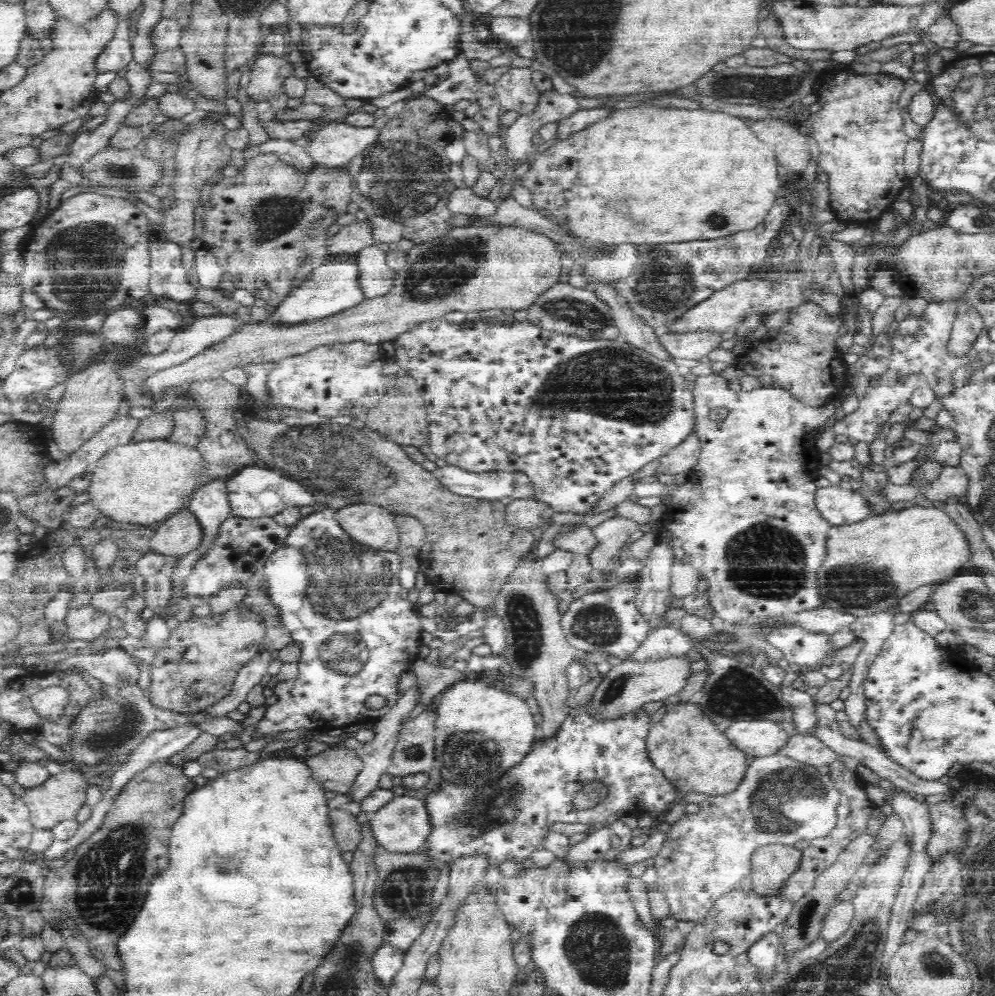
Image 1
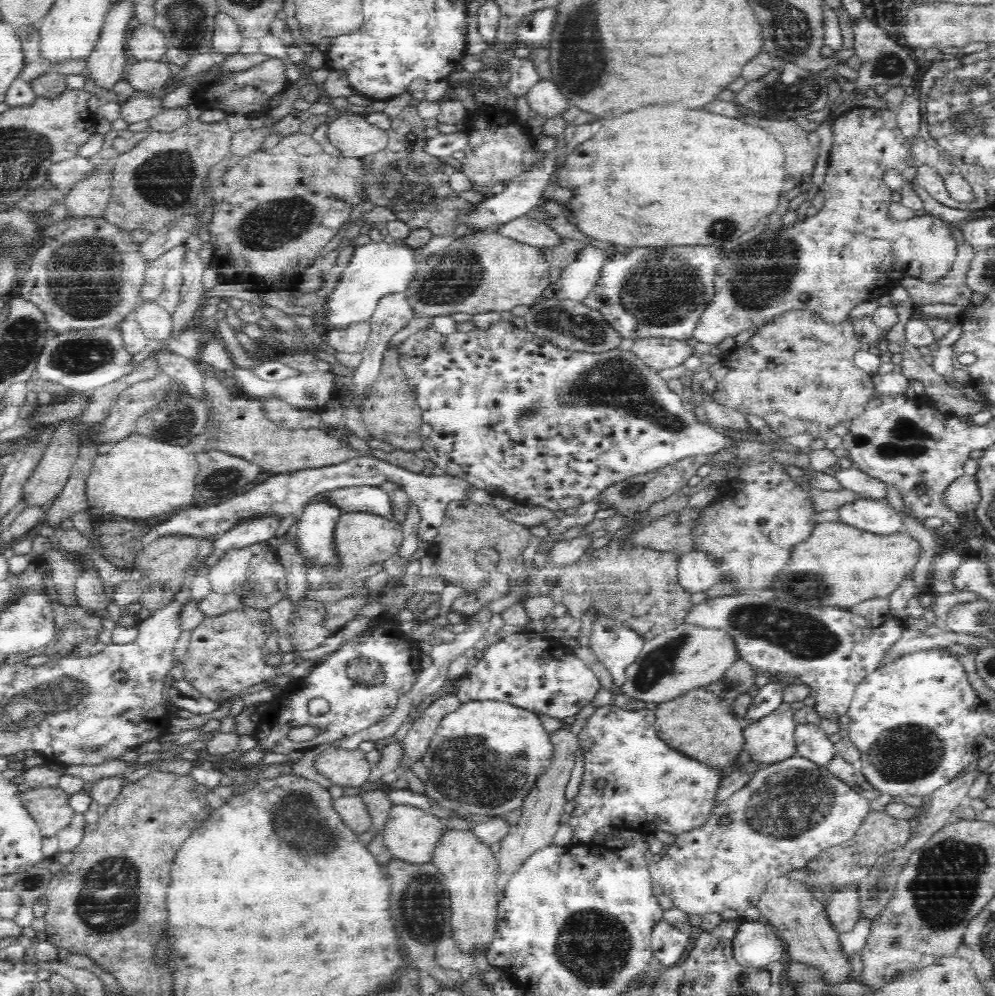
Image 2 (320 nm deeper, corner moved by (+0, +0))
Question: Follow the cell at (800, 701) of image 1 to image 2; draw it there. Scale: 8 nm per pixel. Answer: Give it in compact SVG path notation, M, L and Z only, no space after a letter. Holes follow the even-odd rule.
M816 724L794 726L794 743L797 755L808 758L817 764L826 765L836 754L835 744L830 742L826 732Z

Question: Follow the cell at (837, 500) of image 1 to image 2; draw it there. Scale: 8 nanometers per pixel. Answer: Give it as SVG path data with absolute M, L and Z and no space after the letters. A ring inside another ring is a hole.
M866 499L838 506L838 518L845 525L855 526L876 534L890 534L901 530L905 522L886 499Z

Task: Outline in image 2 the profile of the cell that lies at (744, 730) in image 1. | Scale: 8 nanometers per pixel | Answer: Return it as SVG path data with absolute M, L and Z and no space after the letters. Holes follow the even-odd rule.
M783 701L771 714L743 725L743 753L750 761L772 763L797 755L794 711L792 704Z

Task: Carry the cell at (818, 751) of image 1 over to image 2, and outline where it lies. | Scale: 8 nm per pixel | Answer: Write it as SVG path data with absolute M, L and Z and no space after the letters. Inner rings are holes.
M834 754L830 762L826 762L828 770L844 782L848 783L854 790L859 791L864 798L869 801L879 798L883 792L878 790L871 782L864 776L860 762L850 762L838 754Z

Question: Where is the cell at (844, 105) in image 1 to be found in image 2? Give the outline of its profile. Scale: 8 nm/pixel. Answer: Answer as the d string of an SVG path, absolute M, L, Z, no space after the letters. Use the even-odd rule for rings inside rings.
M852 106L830 121L830 131L832 146L825 181L820 191L825 196L824 207L815 216L795 223L787 230L767 230L742 246L733 246L728 260L720 268L720 276L716 278L715 297L703 310L692 338L717 346L727 337L735 337L748 328L759 328L771 318L790 310L816 312L826 322L846 321L850 310L857 304L876 299L898 286L899 281L905 277L907 265L913 259L917 259L923 266L922 281L934 283L951 273L956 244L948 224L928 215L921 219L894 220L890 216L890 205L896 196L882 178L888 170L898 170L903 174L914 166L934 166L946 180L950 197L958 198L958 201L970 201L973 198L972 187L968 186L957 161L919 134L911 139L906 138L900 130L897 111L889 108ZM801 293L809 293L809 299L801 301Z

